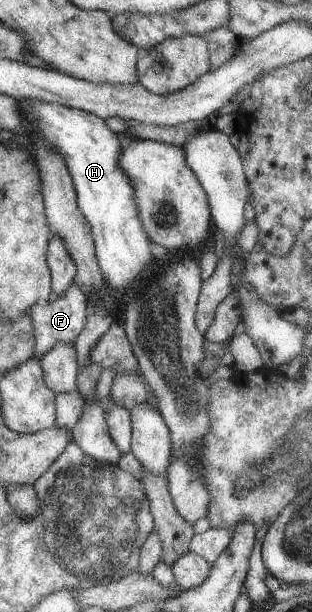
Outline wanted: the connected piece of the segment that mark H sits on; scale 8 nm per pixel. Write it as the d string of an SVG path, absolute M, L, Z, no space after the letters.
M34 98L18 102L21 113L36 125L36 135L44 139L48 151L62 155L70 169L78 209L90 225L98 267L110 289L124 293L134 287L134 283L144 281L149 265L157 259L150 251L150 239L138 219L138 207L134 207L133 184L126 171L118 167L123 142L104 125L102 118L90 112Z

